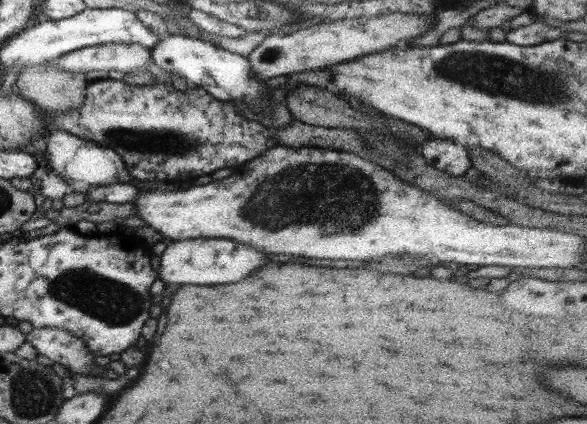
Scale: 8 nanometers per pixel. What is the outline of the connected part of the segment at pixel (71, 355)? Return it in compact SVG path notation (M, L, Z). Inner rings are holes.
M34 327L25 335L25 341L32 344L36 348L38 355L45 355L54 362L61 363L68 370L69 375L79 374L90 377L88 373L97 365L94 361L96 355L86 347L84 341L80 337L76 337L74 333L66 331L66 329L52 329L52 327Z

